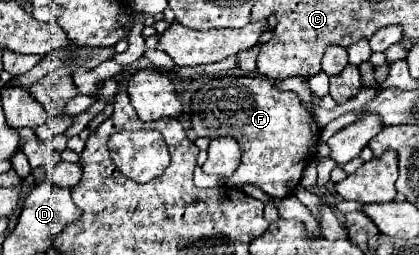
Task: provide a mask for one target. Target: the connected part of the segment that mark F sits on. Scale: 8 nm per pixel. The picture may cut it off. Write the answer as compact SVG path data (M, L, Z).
M265 76L209 80L193 96L193 130L199 136L231 136L241 146L241 164L225 180L231 188L243 190L251 184L273 198L285 198L299 186L305 166L317 154L319 126L313 114L301 106L295 92L283 92Z

